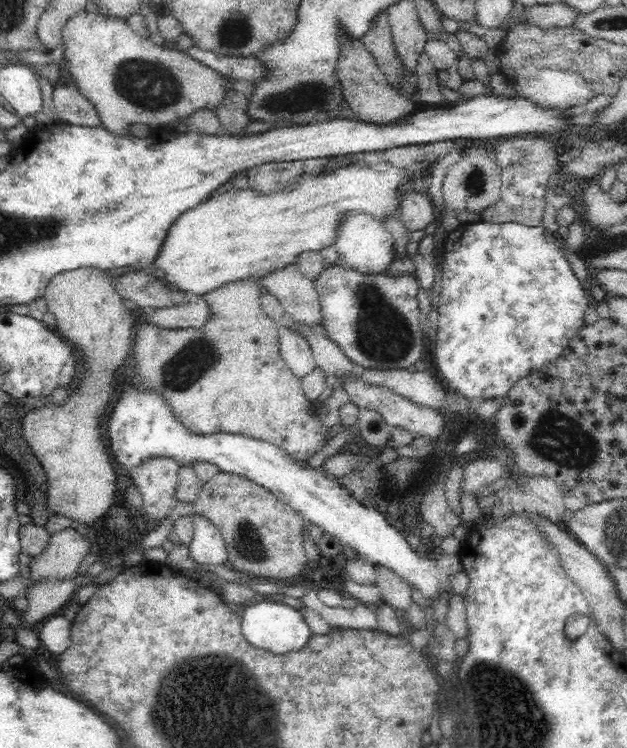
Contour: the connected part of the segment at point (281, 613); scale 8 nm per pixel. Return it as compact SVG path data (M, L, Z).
M279 598L256 599L252 604L247 604L242 612L241 631L244 639L250 645L270 651L274 654L296 652L307 643L310 638L310 629L304 621L302 614L294 607L284 605Z

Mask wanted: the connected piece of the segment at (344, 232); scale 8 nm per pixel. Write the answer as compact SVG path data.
M350 210L342 212L338 218L338 230L334 236L334 247L341 256L342 264L350 269L360 271L362 274L380 275L381 270L386 270L390 262L395 260L392 235L386 231L380 220L365 212Z

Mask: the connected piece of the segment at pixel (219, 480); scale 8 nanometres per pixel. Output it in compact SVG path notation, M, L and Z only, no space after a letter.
M216 473L208 482L203 483L200 496L195 500L194 510L208 518L220 531L228 555L224 566L232 564L234 571L256 575L274 582L276 578L298 575L308 562L304 550L304 534L310 528L311 522L305 520L297 510L282 502L270 491L242 476Z

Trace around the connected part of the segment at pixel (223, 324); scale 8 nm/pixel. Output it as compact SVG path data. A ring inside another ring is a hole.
M244 278L244 280L238 280L228 285L224 285L217 290L208 292L208 294L202 296L202 300L207 303L209 307L208 321L201 328L180 328L180 329L160 329L150 324L140 326L134 331L133 349L134 360L136 360L137 378L141 382L141 386L146 390L158 393L166 404L170 405L174 417L178 418L182 425L186 426L190 432L194 434L217 434L217 433L229 433L240 434L248 436L254 440L262 440L272 444L275 444L278 448L286 451L292 459L296 459L298 462L306 462L308 458L312 458L316 452L322 450L328 440L326 437L326 426L322 425L318 413L309 413L311 400L305 397L304 391L301 387L301 379L289 370L289 367L285 364L285 361L281 358L280 343L279 343L279 325L272 321L265 314L263 306L260 302L263 296L262 282L260 278Z

